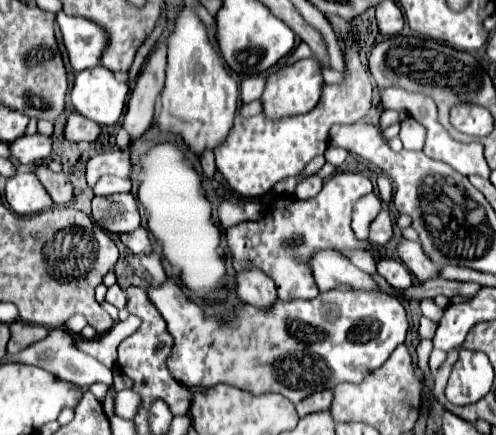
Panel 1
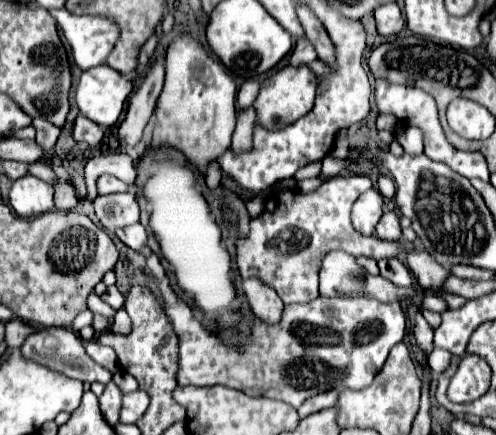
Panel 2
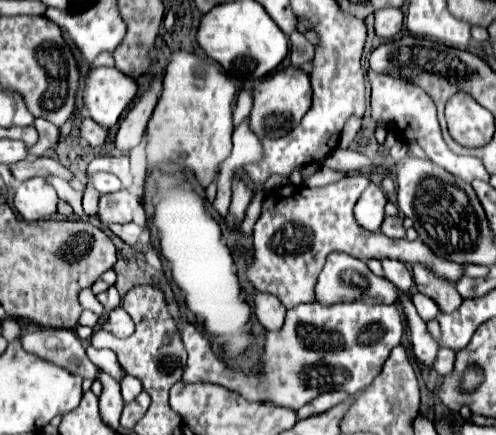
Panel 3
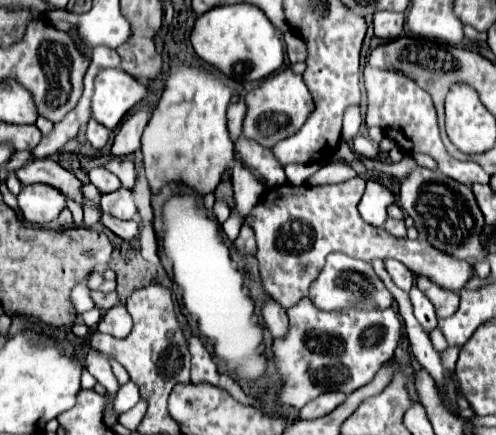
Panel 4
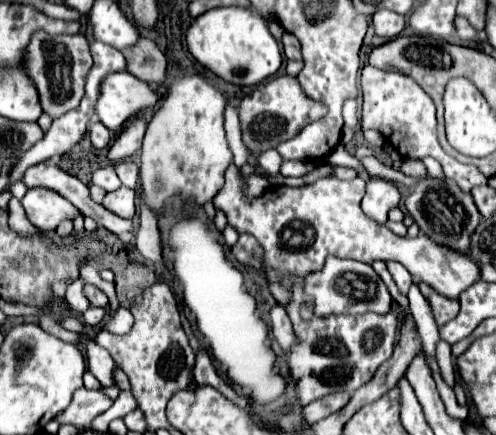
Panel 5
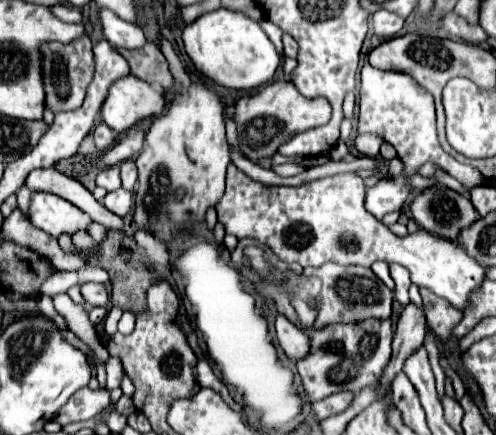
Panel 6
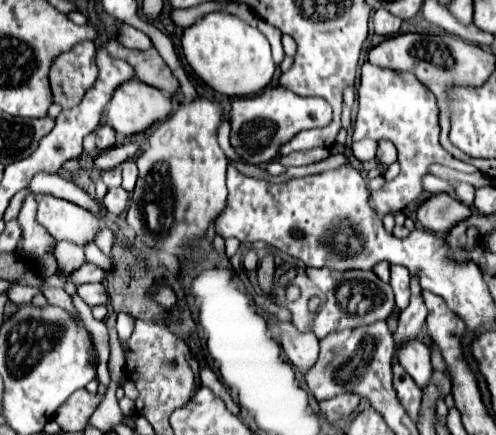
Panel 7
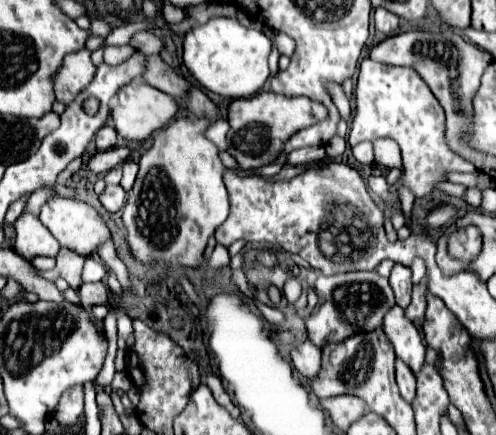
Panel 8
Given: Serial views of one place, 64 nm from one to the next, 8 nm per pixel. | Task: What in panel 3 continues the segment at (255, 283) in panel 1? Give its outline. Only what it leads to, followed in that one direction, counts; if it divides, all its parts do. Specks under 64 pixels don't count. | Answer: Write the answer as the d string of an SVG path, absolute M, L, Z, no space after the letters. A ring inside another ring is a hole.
M254 290L254 314L264 328L276 330L280 324L284 324L286 308L274 294Z

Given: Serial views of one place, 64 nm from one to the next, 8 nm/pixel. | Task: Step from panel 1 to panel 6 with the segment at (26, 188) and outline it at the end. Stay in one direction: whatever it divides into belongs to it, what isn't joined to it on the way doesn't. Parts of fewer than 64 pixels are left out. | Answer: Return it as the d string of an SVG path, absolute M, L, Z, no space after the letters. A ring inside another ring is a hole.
M32 192L28 214L30 222L50 236L60 236L62 232L74 234L92 222L86 212L80 212L80 208L68 200L48 192Z

